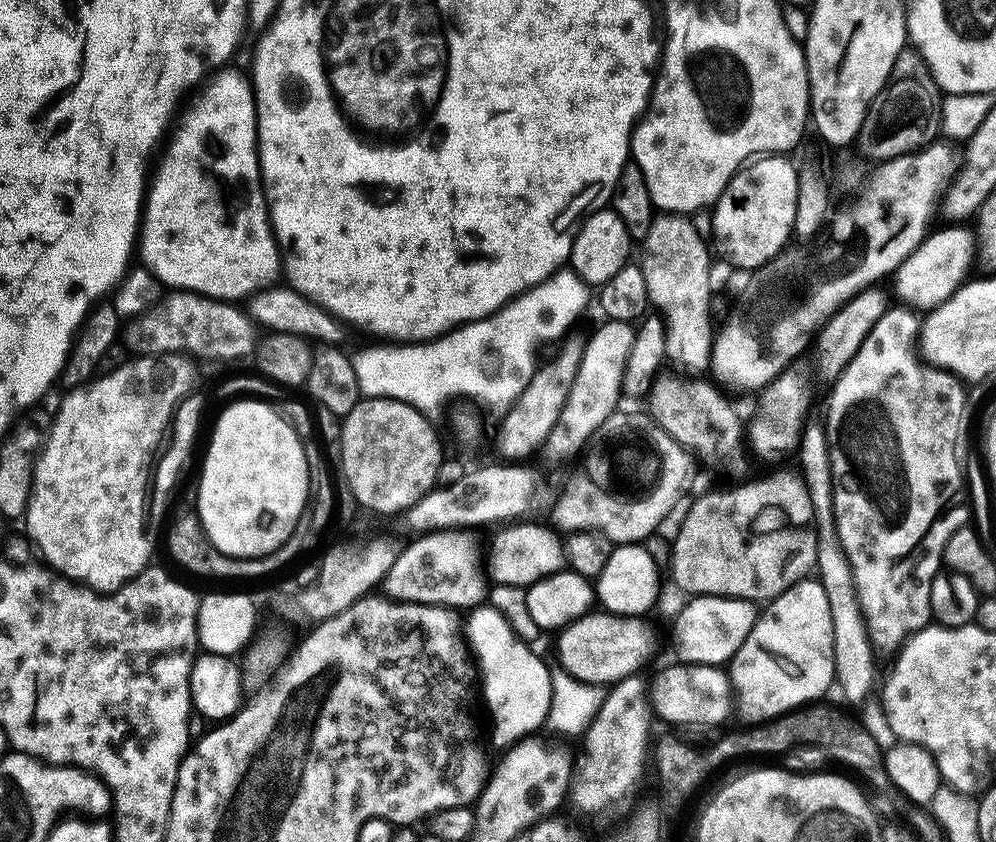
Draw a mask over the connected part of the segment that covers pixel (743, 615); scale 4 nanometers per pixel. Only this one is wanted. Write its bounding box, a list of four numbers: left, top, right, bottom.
[672,596,758,665]

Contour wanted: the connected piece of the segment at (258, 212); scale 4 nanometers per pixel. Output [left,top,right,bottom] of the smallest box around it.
[138,66,282,302]

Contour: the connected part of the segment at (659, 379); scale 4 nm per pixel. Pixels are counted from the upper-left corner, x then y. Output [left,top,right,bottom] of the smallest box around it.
[646,368,744,464]

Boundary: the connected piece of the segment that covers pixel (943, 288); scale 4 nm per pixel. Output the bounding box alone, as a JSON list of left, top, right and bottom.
[894,226,974,310]

